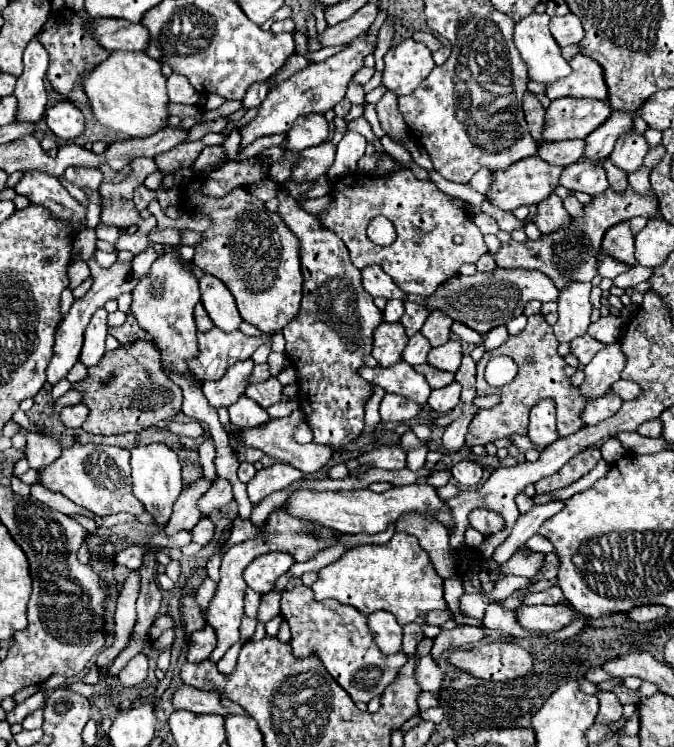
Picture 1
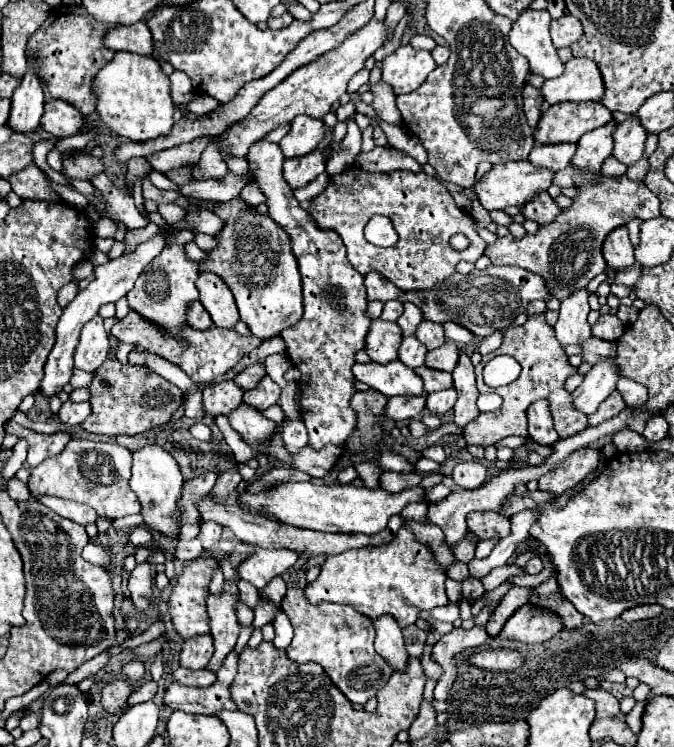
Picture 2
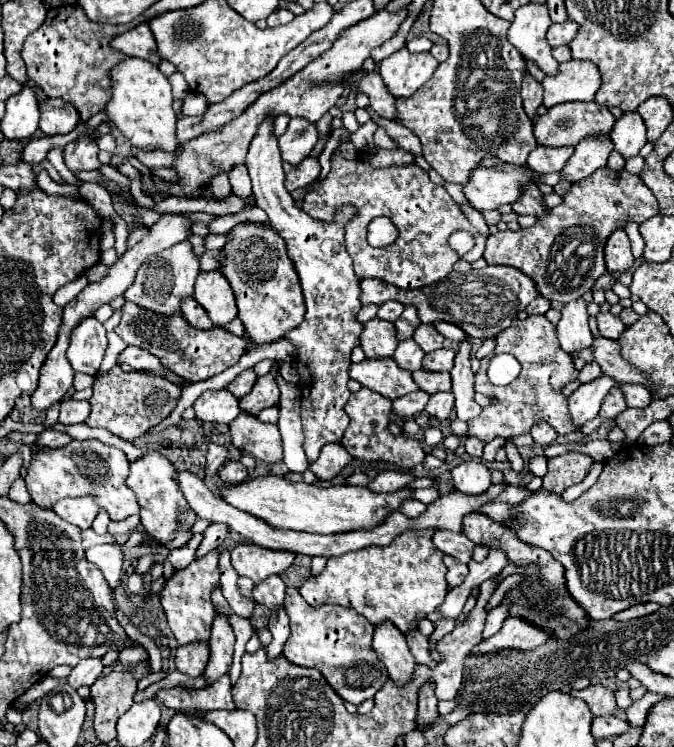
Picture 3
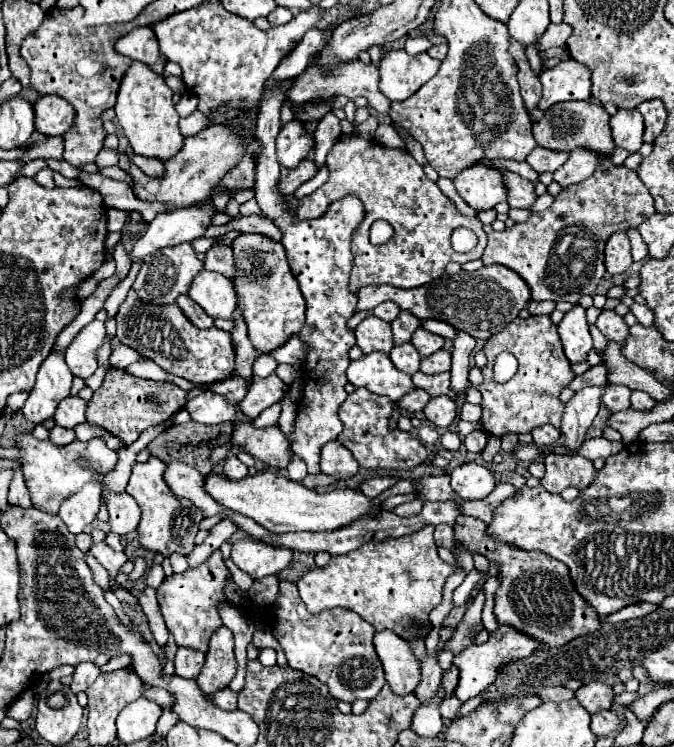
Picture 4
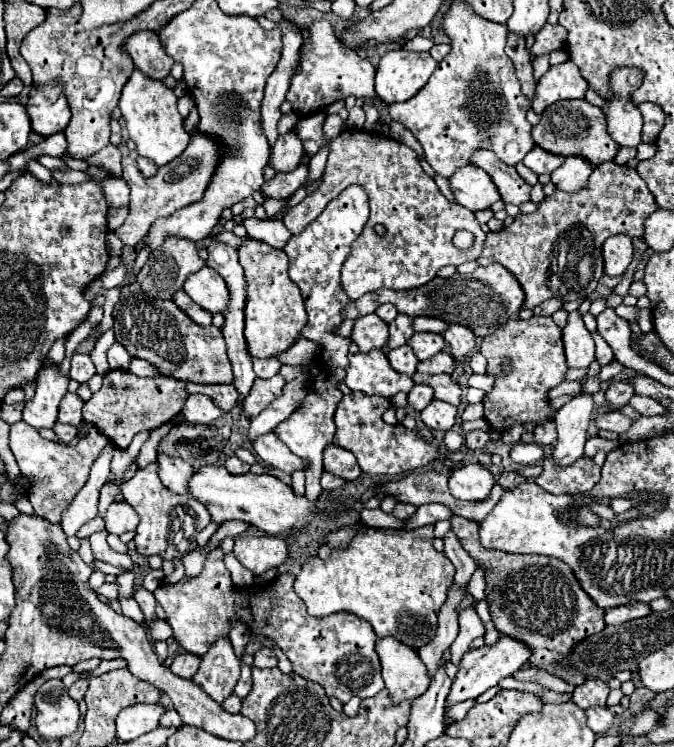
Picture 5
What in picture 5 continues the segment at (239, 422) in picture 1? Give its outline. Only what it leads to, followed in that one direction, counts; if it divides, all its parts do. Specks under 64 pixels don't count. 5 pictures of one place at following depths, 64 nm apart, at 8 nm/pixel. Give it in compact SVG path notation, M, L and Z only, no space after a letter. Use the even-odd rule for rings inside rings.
M268 432L268 434L262 434L260 438L252 440L250 442L250 448L252 452L262 460L266 462L268 466L274 466L278 470L284 470L284 472L294 472L298 468L304 468L304 460L300 460L298 456L294 456L288 446L284 442L280 442L280 438L274 434L274 432Z

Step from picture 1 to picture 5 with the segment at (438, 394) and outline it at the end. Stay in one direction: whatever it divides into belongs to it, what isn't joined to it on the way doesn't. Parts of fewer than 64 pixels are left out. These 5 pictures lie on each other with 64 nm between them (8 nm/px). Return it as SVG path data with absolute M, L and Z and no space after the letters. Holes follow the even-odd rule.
M432 400L422 412L420 412L422 422L430 428L430 430L450 430L456 422L456 406L442 402L442 400Z

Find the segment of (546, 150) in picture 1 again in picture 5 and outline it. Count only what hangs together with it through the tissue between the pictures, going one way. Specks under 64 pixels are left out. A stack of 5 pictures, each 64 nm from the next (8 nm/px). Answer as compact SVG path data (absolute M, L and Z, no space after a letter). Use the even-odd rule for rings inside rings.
M534 146L534 150L522 162L536 174L552 174L556 168L560 168L564 160L564 156L556 156L552 152L542 150L540 146Z

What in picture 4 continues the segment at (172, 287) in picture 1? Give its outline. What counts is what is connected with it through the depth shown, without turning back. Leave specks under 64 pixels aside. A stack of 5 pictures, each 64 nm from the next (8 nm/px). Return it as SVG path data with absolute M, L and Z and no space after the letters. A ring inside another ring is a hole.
M184 242L180 246L164 248L164 250L158 250L156 254L150 254L148 258L144 258L142 268L132 284L132 290L136 292L136 296L142 302L150 302L150 304L158 304L158 306L176 304L176 298L180 294L188 294L188 286L192 284L194 276L200 270L202 270L202 262L196 258L192 244Z

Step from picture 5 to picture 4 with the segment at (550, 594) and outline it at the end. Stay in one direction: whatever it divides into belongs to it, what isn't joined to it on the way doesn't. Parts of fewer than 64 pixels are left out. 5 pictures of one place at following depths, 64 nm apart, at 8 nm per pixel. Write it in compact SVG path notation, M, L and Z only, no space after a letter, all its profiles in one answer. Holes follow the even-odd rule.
M460 516L456 520L454 532L472 554L478 552L484 554L488 560L500 562L502 584L494 596L494 614L498 624L516 626L516 630L524 630L524 634L540 640L546 648L564 646L572 638L590 634L592 630L600 628L600 618L596 618L596 614L592 614L592 608L580 598L580 594L576 594L568 574L568 566L564 566L556 558L536 550L520 550L508 542L492 538L488 534L488 524L480 518Z

